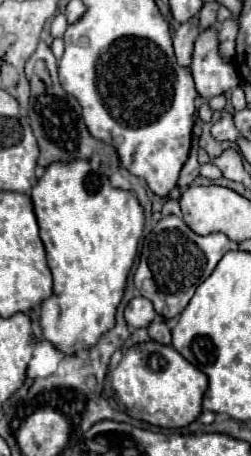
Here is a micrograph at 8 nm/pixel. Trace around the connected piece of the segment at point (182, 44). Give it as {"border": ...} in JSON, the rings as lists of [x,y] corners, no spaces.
{"border":[[[188,19],[174,31],[174,51],[176,51],[176,59],[182,67],[188,67],[192,63],[192,51],[194,51],[198,33],[200,33],[198,19]]]}

